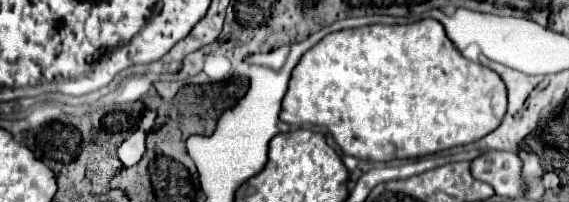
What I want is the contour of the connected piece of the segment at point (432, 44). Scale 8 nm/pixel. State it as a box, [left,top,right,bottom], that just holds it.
[279,19,507,161]

